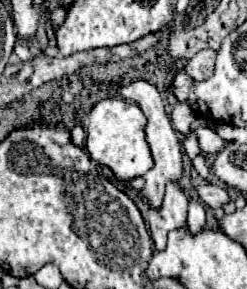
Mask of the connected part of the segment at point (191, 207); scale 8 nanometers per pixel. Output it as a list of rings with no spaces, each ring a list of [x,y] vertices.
[[[190,198],[188,204],[187,226],[190,234],[196,234],[206,223],[206,212],[204,204],[198,198]]]

